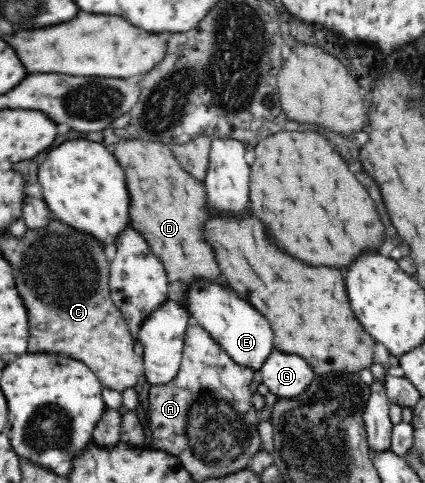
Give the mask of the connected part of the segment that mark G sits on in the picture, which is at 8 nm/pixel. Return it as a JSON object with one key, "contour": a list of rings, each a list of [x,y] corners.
{"contour":[[[273,350],[261,366],[263,385],[278,400],[304,398],[314,382],[312,368],[302,358]]]}

